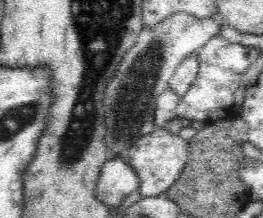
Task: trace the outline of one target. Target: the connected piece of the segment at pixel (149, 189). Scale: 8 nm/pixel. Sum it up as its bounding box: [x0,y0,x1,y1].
[125,128,189,197]

